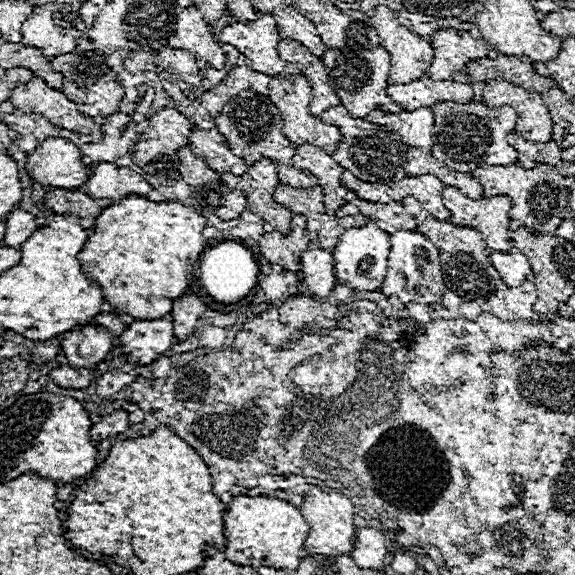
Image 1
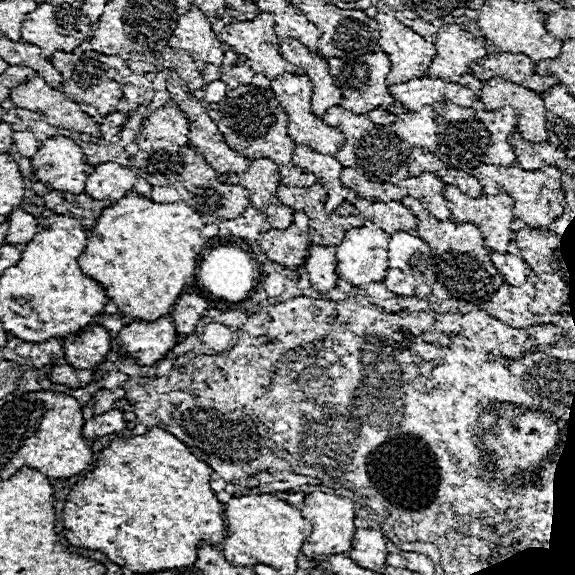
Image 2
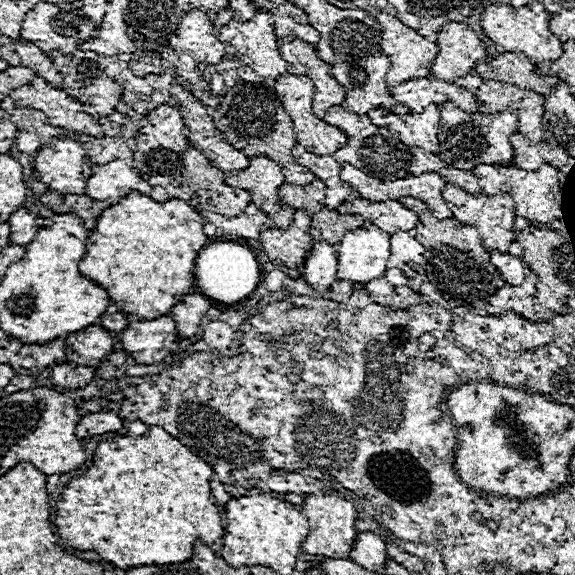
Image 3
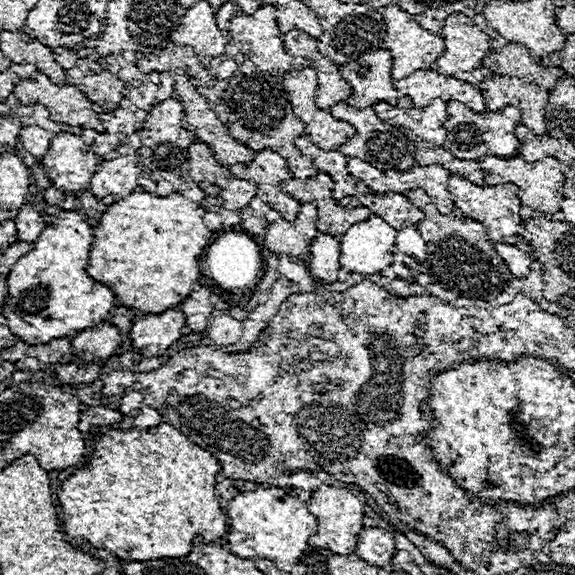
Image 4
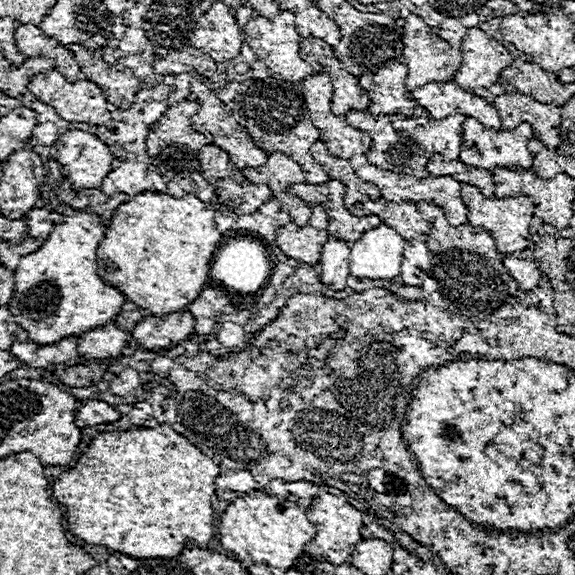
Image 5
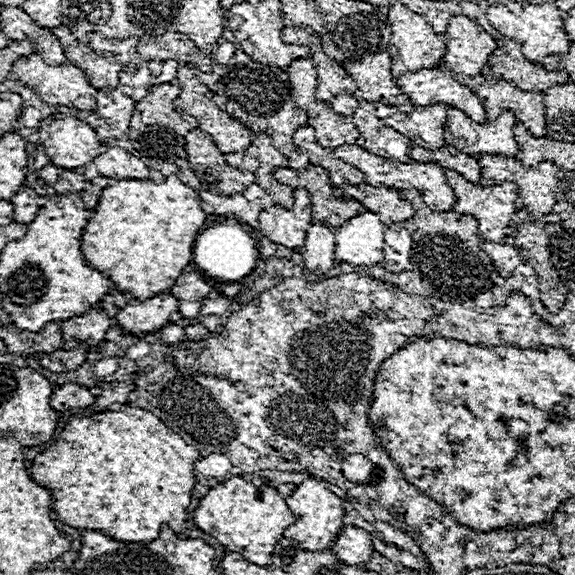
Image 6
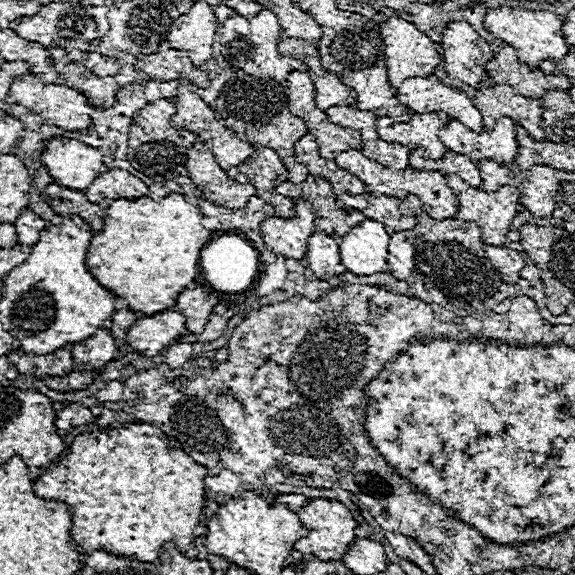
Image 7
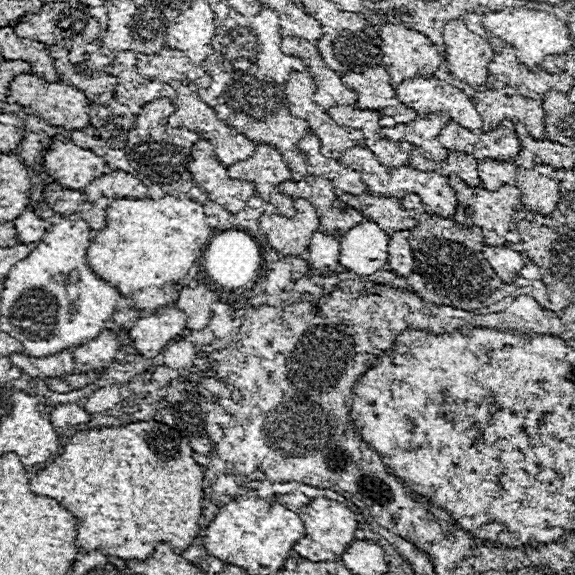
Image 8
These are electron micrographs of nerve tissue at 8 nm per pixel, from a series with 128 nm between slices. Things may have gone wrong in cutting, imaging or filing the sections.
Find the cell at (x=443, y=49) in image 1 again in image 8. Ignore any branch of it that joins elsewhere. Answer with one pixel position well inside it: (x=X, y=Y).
(x=467, y=55)

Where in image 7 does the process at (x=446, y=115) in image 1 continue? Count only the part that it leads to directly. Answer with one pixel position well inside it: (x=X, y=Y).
(x=501, y=143)

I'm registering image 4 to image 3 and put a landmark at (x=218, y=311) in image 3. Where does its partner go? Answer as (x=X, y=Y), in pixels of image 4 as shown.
(x=224, y=306)

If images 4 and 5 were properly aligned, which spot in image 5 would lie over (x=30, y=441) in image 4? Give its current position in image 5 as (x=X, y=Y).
(x=32, y=437)

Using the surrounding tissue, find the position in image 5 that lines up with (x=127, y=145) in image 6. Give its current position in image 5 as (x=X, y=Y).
(x=144, y=160)

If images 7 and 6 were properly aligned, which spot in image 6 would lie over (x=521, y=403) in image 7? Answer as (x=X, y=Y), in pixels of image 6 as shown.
(x=512, y=398)

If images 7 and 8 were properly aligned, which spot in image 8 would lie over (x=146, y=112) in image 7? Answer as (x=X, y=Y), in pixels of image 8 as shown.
(x=146, y=112)

